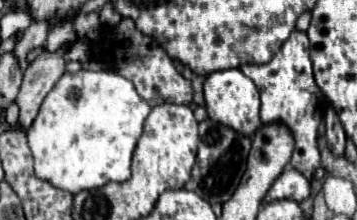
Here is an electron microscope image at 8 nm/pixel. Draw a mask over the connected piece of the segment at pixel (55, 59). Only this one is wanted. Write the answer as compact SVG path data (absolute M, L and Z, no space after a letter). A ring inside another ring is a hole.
M63 49L57 53L43 53L39 55L25 71L21 91L17 95L19 105L19 127L27 129L31 127L45 95L51 91L55 81L65 73L65 61L63 61Z

